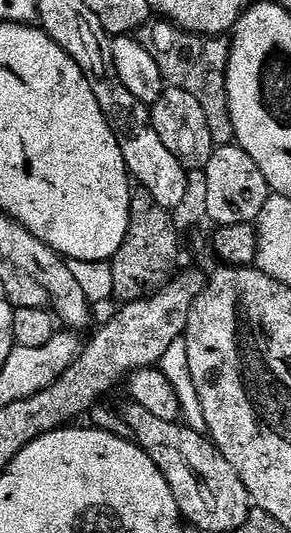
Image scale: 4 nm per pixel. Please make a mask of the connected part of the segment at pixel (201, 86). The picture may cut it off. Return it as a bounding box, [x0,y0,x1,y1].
[136,21,235,147]

